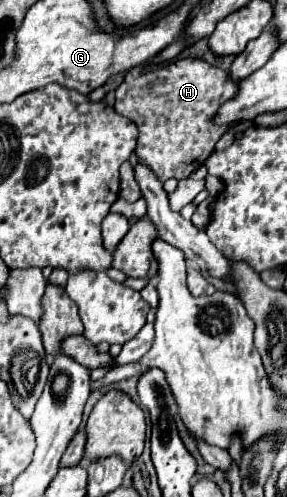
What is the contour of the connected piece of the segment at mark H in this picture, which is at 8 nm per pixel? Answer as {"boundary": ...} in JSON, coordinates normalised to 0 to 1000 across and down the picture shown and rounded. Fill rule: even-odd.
{"boundary":[[[634,117],[613,125],[592,125],[578,133],[530,133],[523,141],[453,141],[439,145],[425,169],[404,177],[404,221],[411,229],[467,241],[481,254],[481,294],[474,310],[481,322],[509,326],[544,354],[557,354],[564,366],[585,358],[655,358],[683,338],[697,338],[718,318],[746,306],[753,286],[815,254],[843,245],[815,245],[808,254],[753,249],[753,229],[774,213],[774,205],[794,205],[829,185],[829,161],[801,153],[801,145],[739,133],[697,117]]]}

